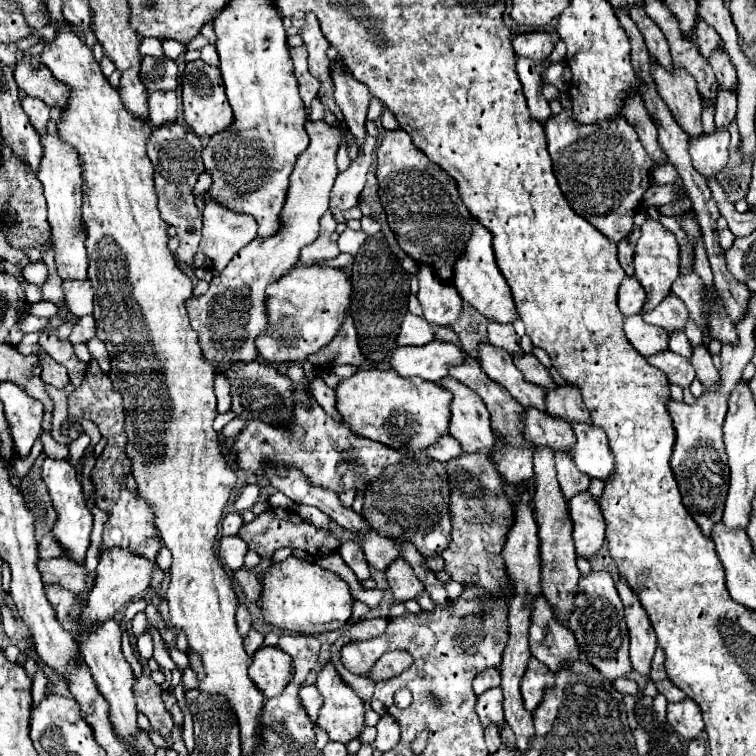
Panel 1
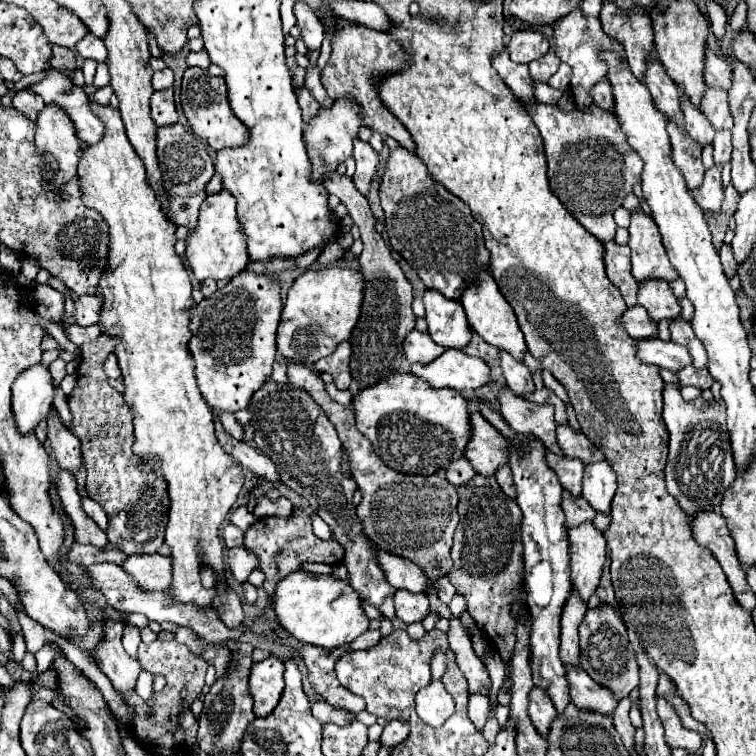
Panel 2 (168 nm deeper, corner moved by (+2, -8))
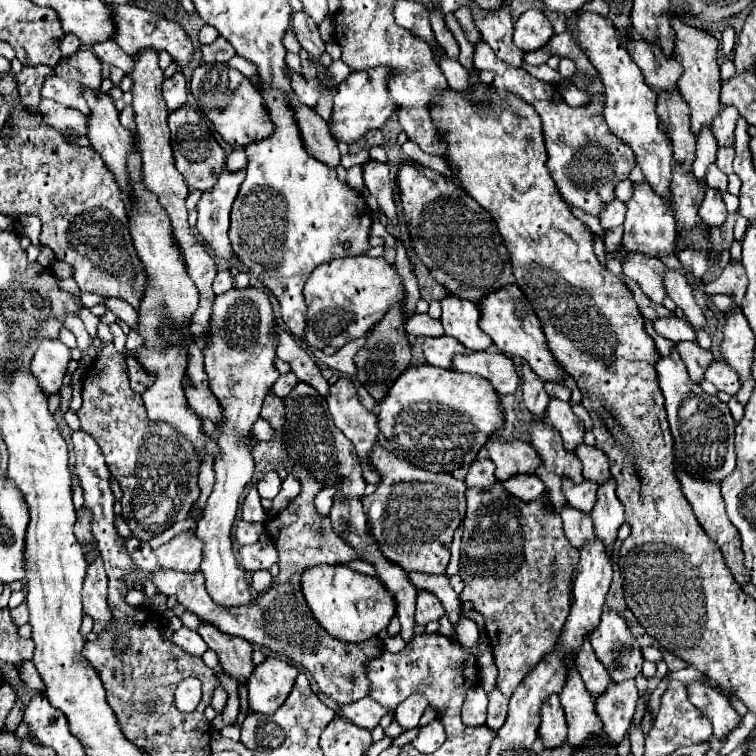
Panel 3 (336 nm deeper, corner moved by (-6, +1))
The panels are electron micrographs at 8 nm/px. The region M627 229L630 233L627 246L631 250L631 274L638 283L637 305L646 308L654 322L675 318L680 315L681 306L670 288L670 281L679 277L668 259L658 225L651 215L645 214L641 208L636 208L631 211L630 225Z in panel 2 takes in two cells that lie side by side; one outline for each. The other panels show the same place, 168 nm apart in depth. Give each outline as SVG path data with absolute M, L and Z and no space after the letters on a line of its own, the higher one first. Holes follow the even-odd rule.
M641 208L632 209L627 229L630 233L627 246L631 250L631 274L635 280L654 278L670 283L679 278L651 215L645 214Z
M646 279L637 281L637 305L646 308L650 319L660 322L680 315L681 306L667 280Z

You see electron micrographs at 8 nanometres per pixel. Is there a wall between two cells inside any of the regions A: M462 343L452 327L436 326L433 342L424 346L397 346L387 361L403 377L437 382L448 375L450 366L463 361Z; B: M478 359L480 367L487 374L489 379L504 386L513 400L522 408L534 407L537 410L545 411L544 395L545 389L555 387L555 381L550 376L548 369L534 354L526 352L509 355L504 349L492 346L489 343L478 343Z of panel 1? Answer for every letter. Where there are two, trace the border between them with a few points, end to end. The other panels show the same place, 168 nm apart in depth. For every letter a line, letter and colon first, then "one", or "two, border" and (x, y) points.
A: two, border (433, 341), (448, 341), (461, 349)
B: two, border (511, 355), (513, 365), (526, 379), (545, 388)

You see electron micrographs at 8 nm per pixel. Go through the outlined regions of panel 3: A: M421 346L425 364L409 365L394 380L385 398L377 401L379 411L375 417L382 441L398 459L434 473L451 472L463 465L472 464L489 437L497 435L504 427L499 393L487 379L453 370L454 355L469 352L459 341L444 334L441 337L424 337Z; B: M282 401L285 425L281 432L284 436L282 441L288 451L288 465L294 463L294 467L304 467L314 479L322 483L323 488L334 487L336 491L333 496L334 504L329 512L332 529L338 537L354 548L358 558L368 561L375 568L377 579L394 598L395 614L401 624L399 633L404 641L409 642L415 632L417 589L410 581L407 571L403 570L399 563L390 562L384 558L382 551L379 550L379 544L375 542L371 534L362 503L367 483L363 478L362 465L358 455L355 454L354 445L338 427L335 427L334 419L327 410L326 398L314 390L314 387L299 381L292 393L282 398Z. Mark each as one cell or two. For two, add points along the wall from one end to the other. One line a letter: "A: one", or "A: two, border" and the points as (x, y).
A: two, border (425, 364), (439, 368), (452, 369)
B: one

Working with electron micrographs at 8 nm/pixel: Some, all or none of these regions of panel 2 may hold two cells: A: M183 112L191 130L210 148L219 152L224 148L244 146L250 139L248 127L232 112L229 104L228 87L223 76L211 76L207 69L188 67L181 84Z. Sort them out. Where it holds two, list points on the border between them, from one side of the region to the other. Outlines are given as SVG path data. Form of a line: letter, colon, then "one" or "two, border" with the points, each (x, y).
A: one

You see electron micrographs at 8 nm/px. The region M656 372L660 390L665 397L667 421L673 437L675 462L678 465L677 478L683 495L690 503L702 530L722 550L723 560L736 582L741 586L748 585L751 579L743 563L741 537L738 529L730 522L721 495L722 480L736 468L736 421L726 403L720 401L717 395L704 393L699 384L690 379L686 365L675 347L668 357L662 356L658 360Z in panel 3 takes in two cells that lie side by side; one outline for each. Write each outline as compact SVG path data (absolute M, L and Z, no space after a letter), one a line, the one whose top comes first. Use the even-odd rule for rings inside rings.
M675 347L667 357L656 363L660 390L665 397L667 421L673 437L675 462L689 477L721 484L734 471L737 463L735 453L736 421L728 405L717 395L704 393L698 383L690 379L686 365Z
M681 467L677 468L677 478L684 497L686 497L686 500L688 500L688 503L691 505L694 516L696 516L698 523L702 526L702 530L708 534L708 537L712 539L713 543L719 546L719 550L722 550L723 560L726 566L730 568L730 572L734 575L734 579L736 579L736 582L741 586L748 585L751 579L743 563L741 537L738 529L732 525L726 513L725 502L723 502L723 497L721 495L721 484L689 477Z

